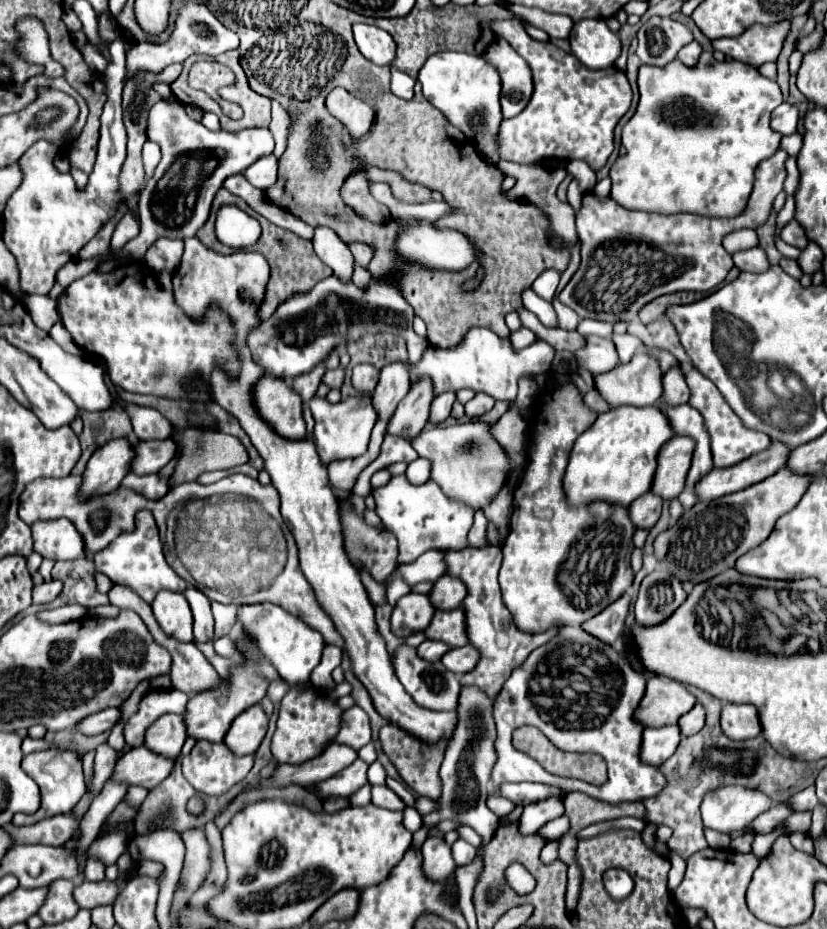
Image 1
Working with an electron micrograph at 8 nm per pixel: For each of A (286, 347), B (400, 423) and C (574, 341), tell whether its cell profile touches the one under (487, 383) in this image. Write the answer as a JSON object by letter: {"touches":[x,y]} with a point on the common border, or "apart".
{"A":{"touches":[421,356]},"B":{"touches":[430,381]},"C":{"touches":[548,343]}}

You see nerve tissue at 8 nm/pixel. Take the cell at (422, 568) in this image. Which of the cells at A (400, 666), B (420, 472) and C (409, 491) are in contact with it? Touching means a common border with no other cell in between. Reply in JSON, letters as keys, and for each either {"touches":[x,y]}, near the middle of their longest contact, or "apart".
{"A":"apart","B":"apart","C":{"touches":[420,556]}}

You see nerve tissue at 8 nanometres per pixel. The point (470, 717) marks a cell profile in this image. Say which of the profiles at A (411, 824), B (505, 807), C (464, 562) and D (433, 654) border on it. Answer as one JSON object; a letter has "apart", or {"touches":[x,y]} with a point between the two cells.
{"A":{"touches":[422,823]},"B":{"touches":[491,810]},"C":{"touches":[479,689]},"D":"apart"}

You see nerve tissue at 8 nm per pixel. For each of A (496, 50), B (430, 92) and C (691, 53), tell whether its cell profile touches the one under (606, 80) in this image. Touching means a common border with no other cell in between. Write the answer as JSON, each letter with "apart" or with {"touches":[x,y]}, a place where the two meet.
{"A":{"touches":[530,71]},"B":{"touches":[497,139]},"C":"apart"}

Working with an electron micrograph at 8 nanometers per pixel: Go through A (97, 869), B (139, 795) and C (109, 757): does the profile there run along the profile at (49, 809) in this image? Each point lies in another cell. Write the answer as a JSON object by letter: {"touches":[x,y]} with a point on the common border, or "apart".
{"A":"apart","B":"apart","C":{"touches":[81,798]}}

